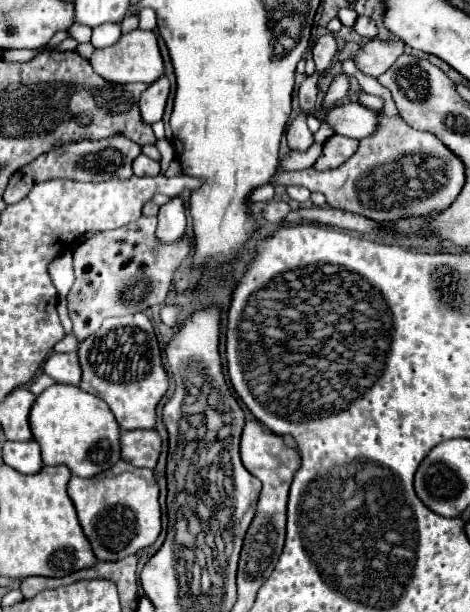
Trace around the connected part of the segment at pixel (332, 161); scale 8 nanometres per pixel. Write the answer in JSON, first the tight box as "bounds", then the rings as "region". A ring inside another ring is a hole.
{"bounds":[314,134,358,170],"region":[[[340,134],[332,136],[330,140],[326,140],[324,144],[324,150],[322,150],[322,156],[316,160],[314,168],[316,170],[330,170],[330,168],[336,168],[340,164],[344,164],[358,148],[358,142],[352,140],[352,138],[344,138]]]}

